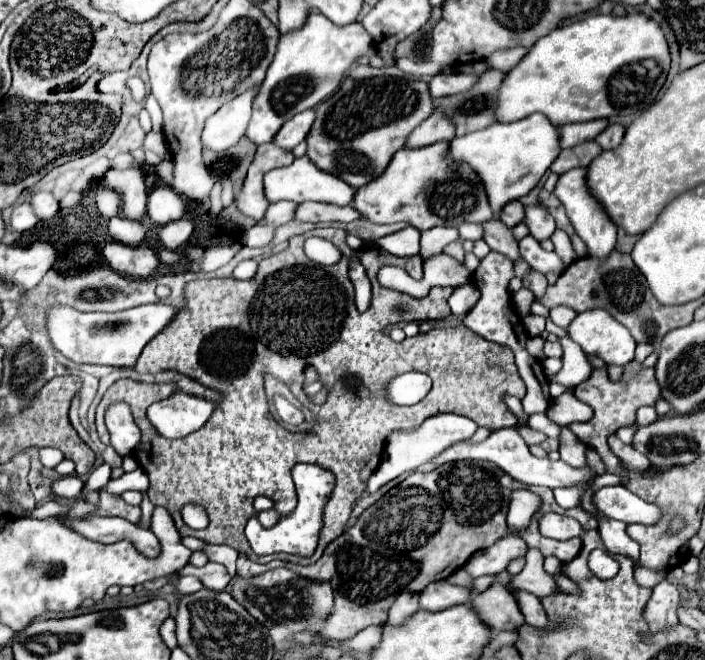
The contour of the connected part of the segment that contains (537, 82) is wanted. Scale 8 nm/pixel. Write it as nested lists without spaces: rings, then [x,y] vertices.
[[[591,14],[555,28],[535,42],[529,54],[507,72],[499,90],[495,114],[499,122],[515,122],[541,112],[555,126],[637,114],[657,100],[669,64],[671,56],[665,34],[647,14]]]

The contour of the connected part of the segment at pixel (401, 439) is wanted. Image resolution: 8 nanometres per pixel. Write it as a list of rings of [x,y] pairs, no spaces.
[[[435,414],[431,418],[427,418],[419,430],[411,430],[411,432],[393,432],[387,438],[387,448],[385,452],[389,454],[389,458],[385,458],[379,468],[371,474],[369,484],[367,484],[367,492],[373,494],[377,492],[381,486],[385,486],[389,480],[397,478],[403,472],[415,470],[417,466],[433,460],[435,456],[439,456],[443,450],[447,450],[449,446],[461,442],[461,440],[469,440],[478,429],[477,424],[465,416],[459,414]]]

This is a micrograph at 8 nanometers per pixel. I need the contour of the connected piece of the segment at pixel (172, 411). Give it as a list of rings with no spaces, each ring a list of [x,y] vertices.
[[[175,392],[175,396],[151,404],[147,408],[147,418],[163,438],[175,440],[199,430],[215,412],[215,408],[217,402],[209,402],[185,392]]]

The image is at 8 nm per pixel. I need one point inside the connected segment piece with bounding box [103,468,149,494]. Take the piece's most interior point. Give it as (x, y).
(137, 480)

